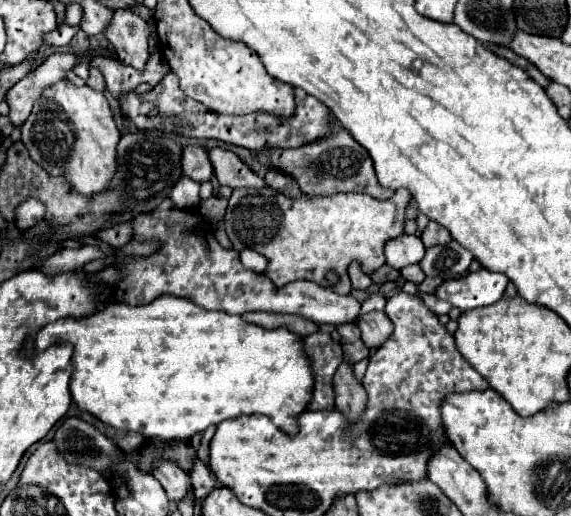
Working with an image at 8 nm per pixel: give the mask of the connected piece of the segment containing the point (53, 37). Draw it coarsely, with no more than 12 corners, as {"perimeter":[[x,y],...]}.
{"perimeter":[[63,24],[45,36],[49,46],[67,46],[79,26]]}

